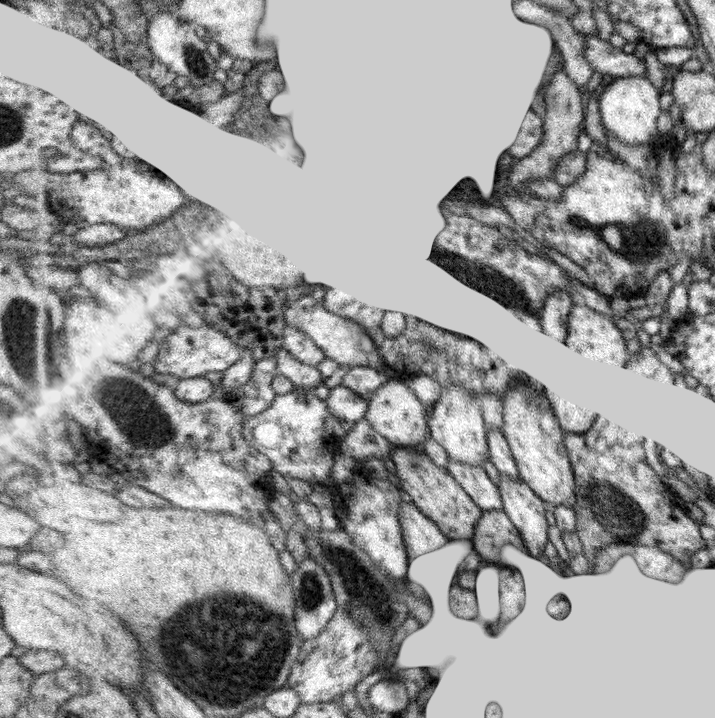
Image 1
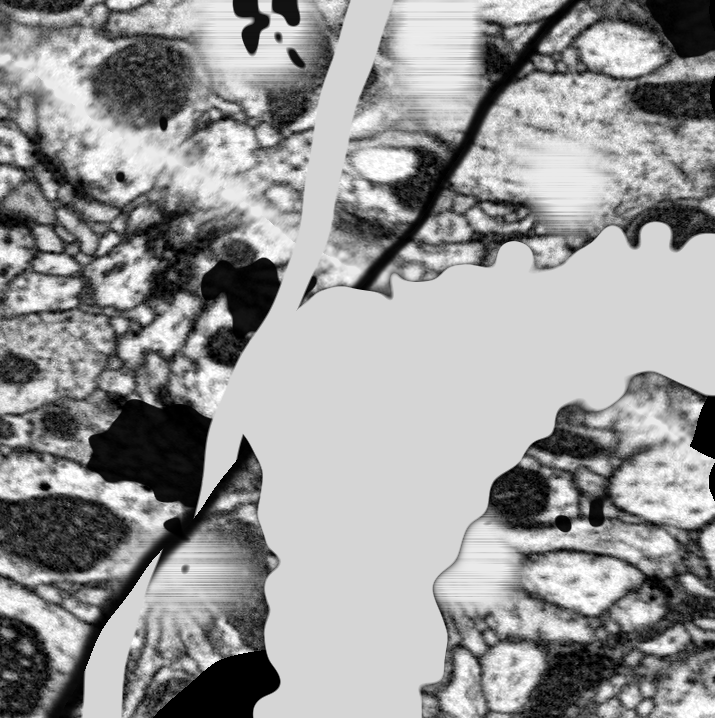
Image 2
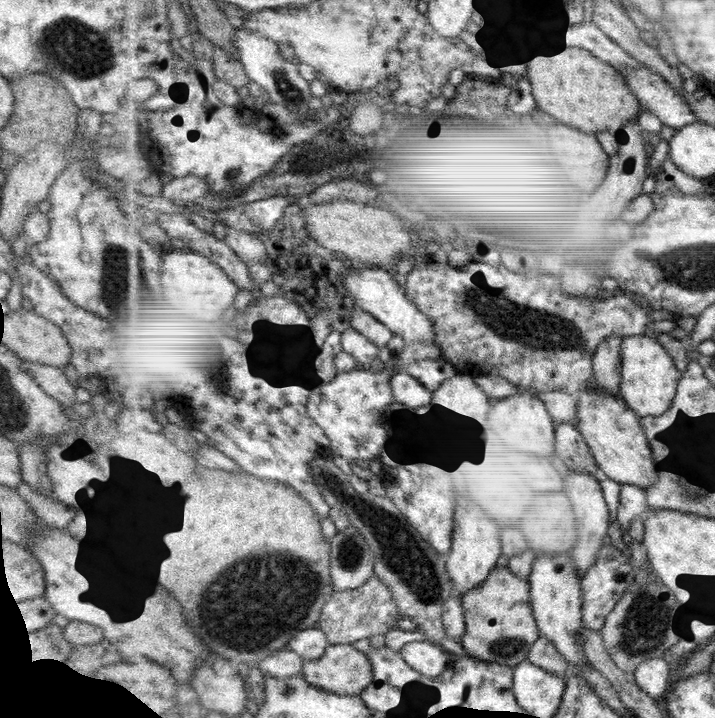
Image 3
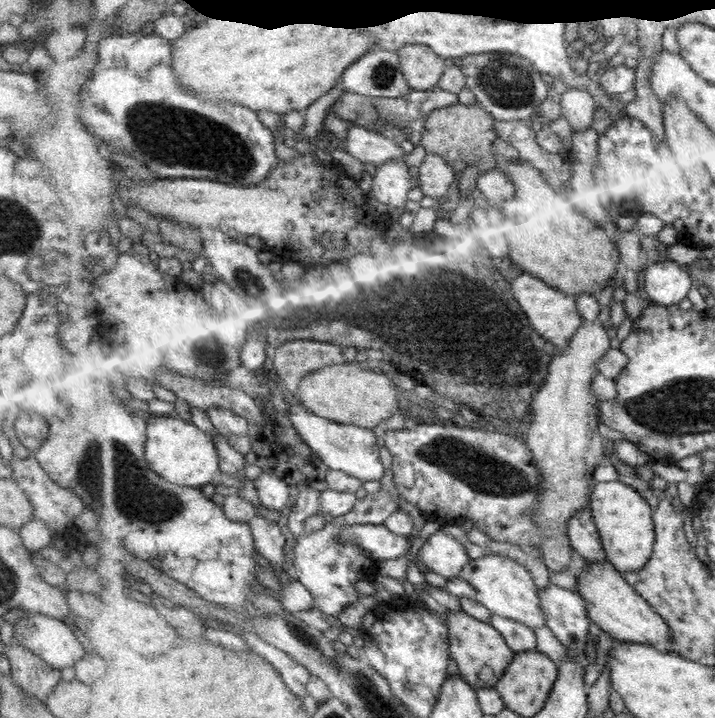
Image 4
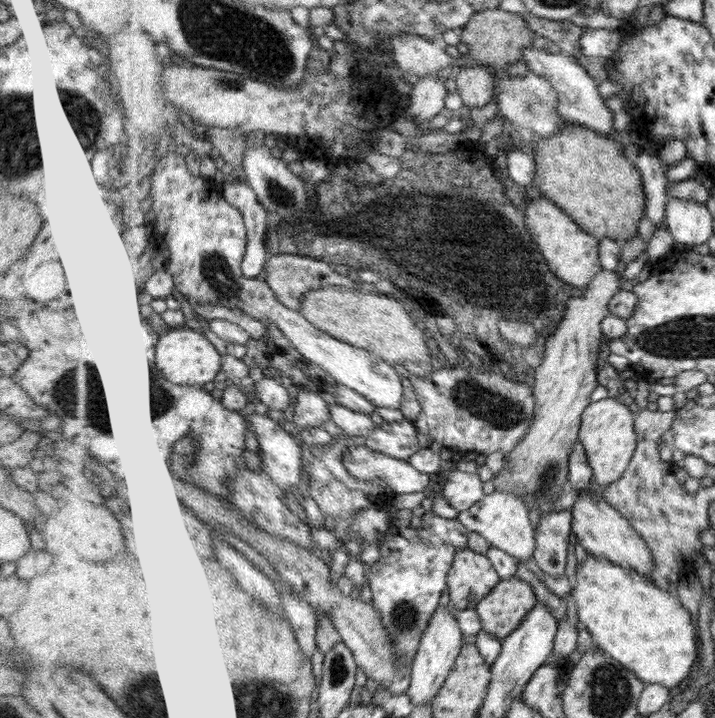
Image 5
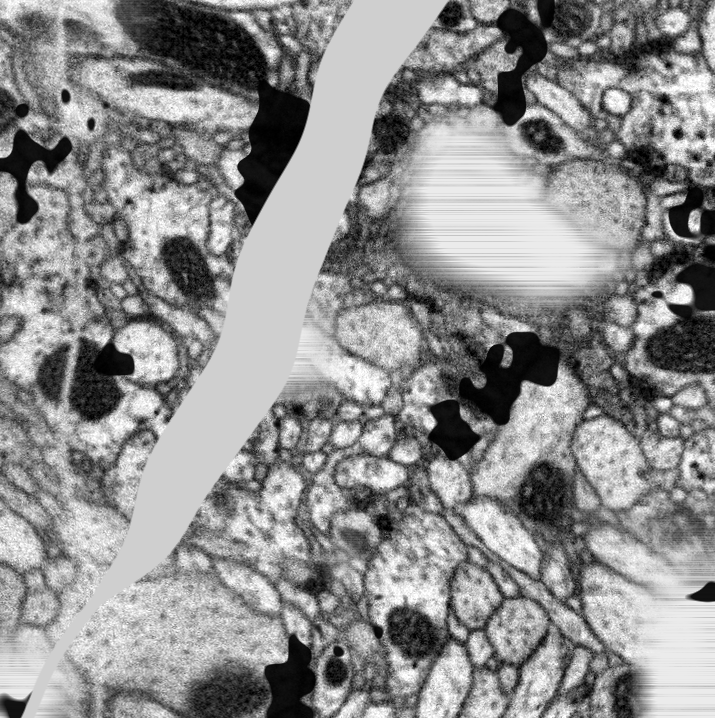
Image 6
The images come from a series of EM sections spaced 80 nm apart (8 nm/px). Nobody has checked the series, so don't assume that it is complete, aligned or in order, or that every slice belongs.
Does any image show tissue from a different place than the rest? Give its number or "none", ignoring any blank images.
2

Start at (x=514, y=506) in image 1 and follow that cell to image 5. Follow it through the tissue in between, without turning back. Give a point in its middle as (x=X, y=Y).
(x=529, y=647)

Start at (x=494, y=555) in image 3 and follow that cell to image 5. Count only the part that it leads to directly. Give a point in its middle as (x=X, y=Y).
(x=441, y=646)

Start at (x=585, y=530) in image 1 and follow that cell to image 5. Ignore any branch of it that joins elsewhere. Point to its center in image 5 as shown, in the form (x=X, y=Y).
(x=647, y=491)

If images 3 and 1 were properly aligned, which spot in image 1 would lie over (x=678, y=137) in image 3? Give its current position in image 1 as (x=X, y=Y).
(x=612, y=91)

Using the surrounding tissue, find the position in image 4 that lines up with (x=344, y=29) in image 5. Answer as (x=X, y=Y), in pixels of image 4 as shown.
(x=310, y=131)

